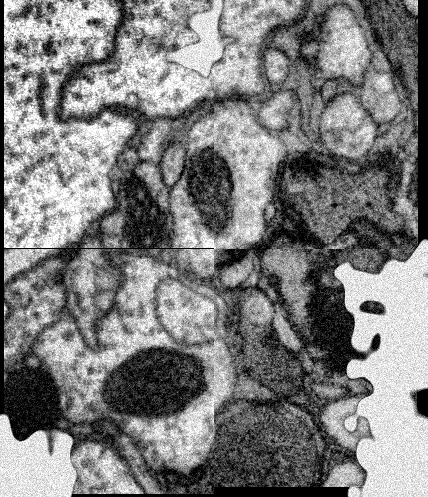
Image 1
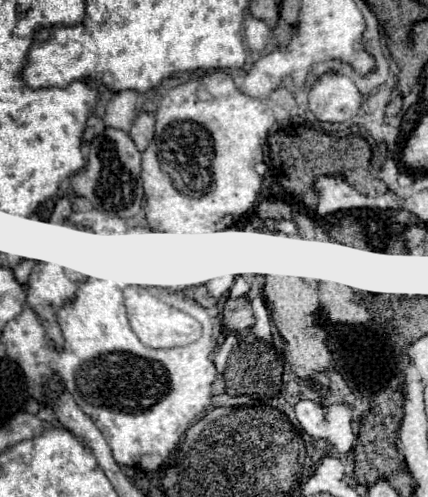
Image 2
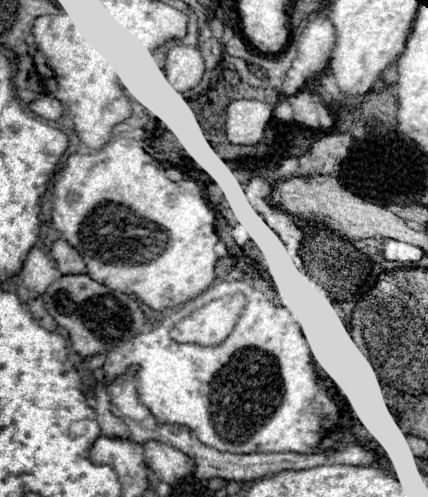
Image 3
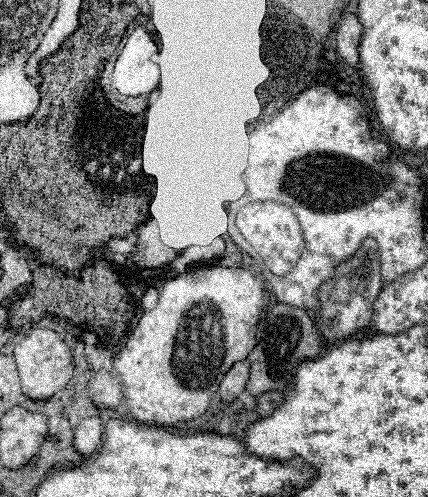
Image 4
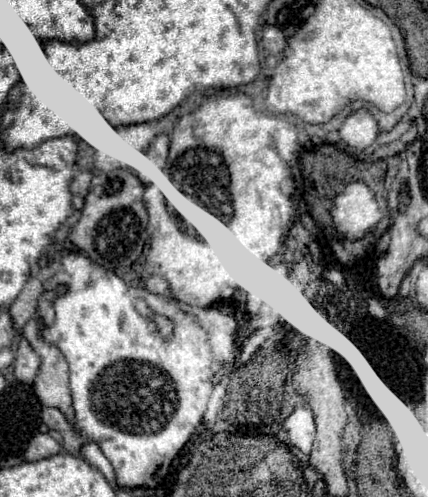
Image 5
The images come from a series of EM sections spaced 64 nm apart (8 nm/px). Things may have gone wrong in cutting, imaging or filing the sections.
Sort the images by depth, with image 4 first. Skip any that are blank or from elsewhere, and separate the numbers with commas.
4, 1, 2, 3, 5

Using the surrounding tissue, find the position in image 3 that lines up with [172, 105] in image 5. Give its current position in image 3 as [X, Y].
[36, 220]

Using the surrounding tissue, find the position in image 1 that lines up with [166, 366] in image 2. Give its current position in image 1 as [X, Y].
[200, 360]

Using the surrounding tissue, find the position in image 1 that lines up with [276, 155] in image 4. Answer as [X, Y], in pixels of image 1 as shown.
[210, 391]

